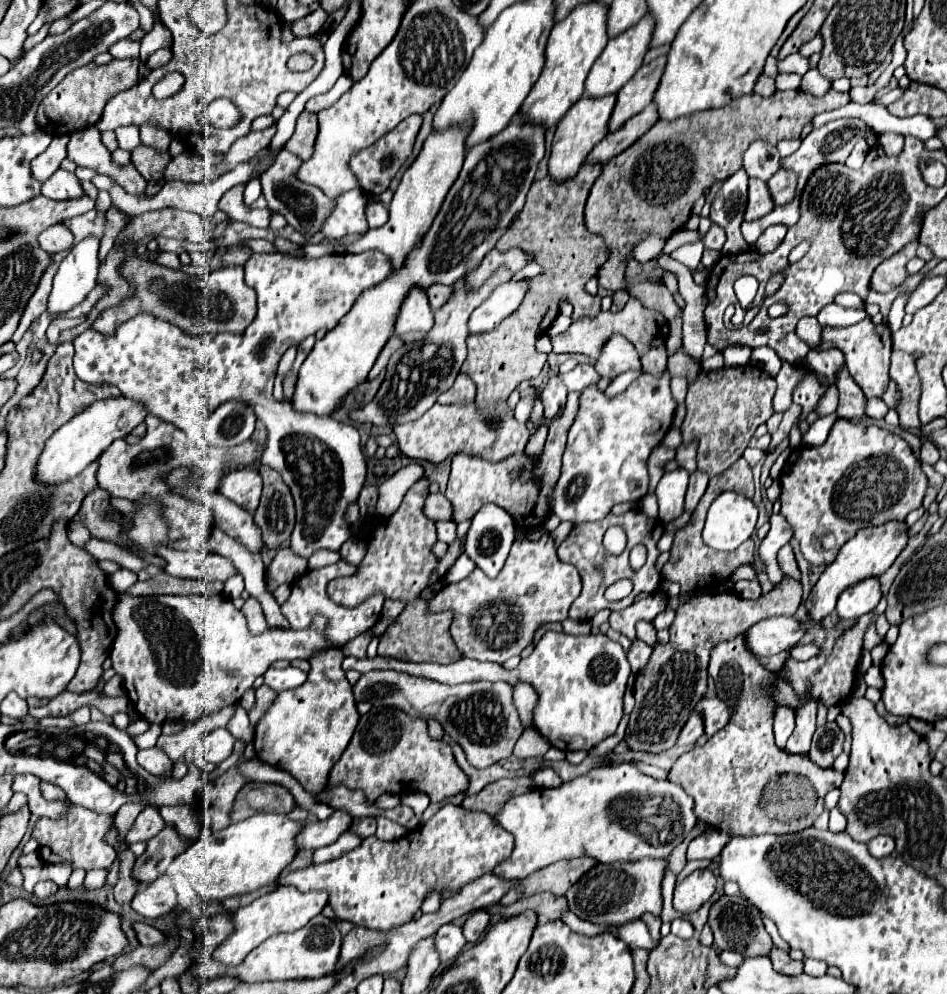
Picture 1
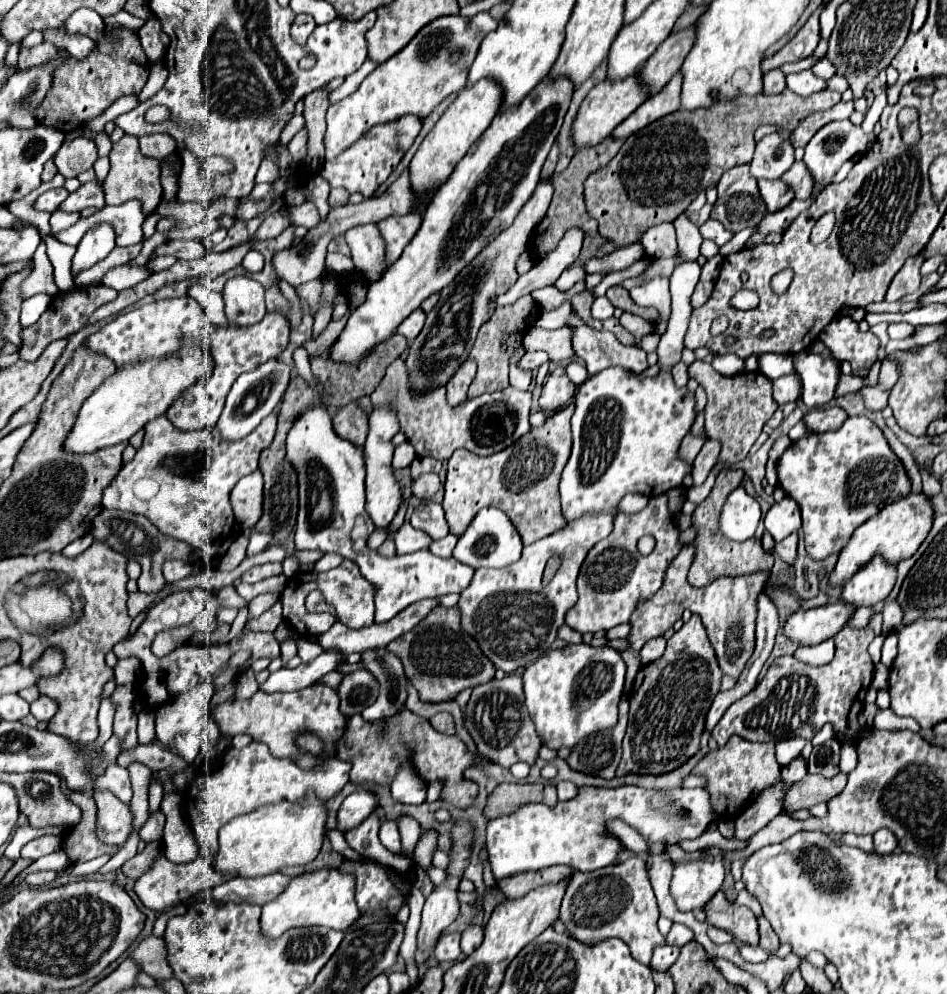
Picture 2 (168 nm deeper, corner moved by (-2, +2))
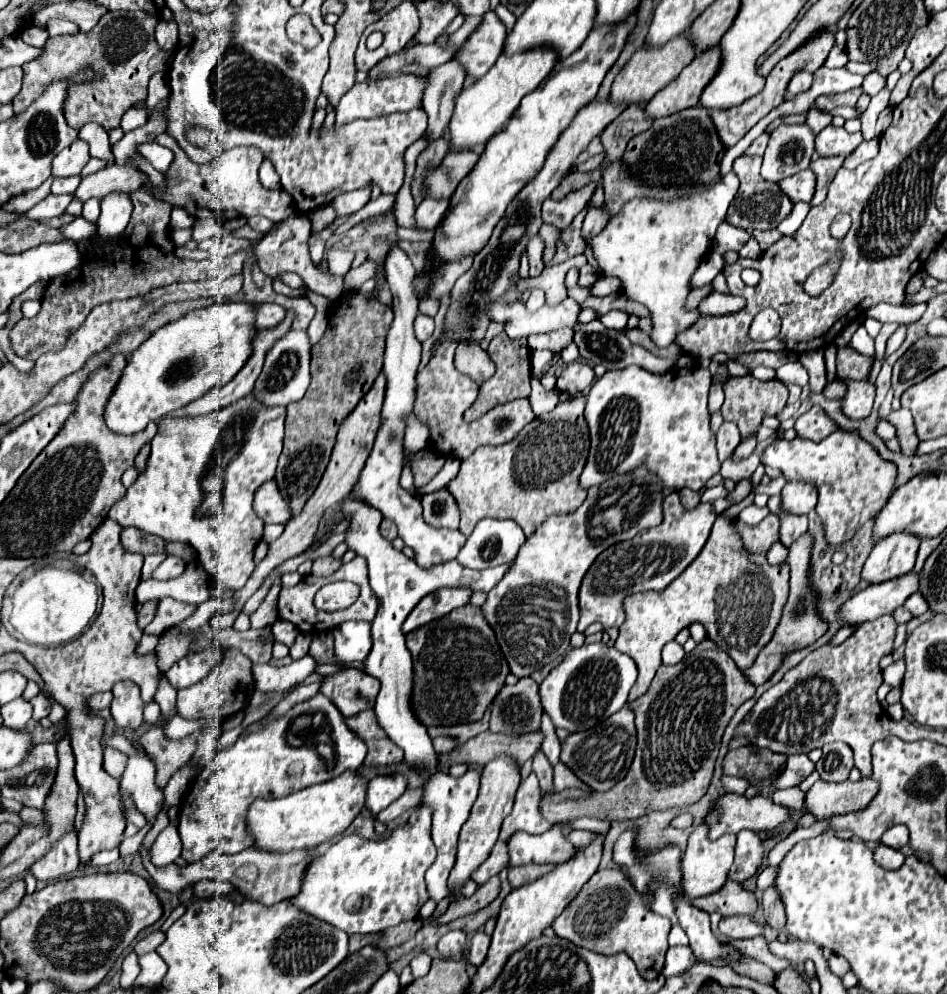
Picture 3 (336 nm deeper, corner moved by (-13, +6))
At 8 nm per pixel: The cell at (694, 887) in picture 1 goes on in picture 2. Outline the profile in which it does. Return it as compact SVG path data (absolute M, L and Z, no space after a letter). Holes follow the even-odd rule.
M709 848L709 856L697 862L677 864L671 880L671 898L681 912L703 908L723 882L723 858L719 848Z

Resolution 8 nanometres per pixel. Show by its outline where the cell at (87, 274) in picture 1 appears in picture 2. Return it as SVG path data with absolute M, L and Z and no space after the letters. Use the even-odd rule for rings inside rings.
M99 224L89 230L77 246L71 264L71 276L77 278L83 270L89 270L93 264L103 260L115 248L115 232L109 224Z

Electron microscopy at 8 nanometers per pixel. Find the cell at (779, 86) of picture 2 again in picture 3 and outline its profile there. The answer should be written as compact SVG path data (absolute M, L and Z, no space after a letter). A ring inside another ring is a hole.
M800 72L800 74L796 74L794 78L792 78L792 82L788 84L788 98L792 98L792 96L796 96L796 94L800 94L800 92L804 92L804 90L808 90L812 86L812 74L808 74L808 72Z

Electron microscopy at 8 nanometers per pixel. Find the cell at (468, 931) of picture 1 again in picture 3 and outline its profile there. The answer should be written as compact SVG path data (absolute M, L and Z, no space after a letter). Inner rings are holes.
M476 932L472 942L470 942L470 964L472 966L480 966L484 960L486 960L486 952L488 952L488 946L490 946L490 936L486 936L484 932Z

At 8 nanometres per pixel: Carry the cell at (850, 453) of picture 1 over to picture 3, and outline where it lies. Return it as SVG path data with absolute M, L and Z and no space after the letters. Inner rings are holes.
M832 432L822 442L794 440L774 440L760 456L760 462L770 468L780 468L780 472L792 478L804 478L804 482L814 482L818 486L816 512L824 522L826 538L830 544L842 544L872 516L876 516L886 500L894 492L896 466L884 462L872 444L864 442L854 432Z

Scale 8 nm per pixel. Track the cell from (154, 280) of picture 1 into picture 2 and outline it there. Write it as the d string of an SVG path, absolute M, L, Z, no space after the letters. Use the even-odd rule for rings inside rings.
M233 276L223 286L225 316L231 324L251 326L265 316L265 288L249 276Z

